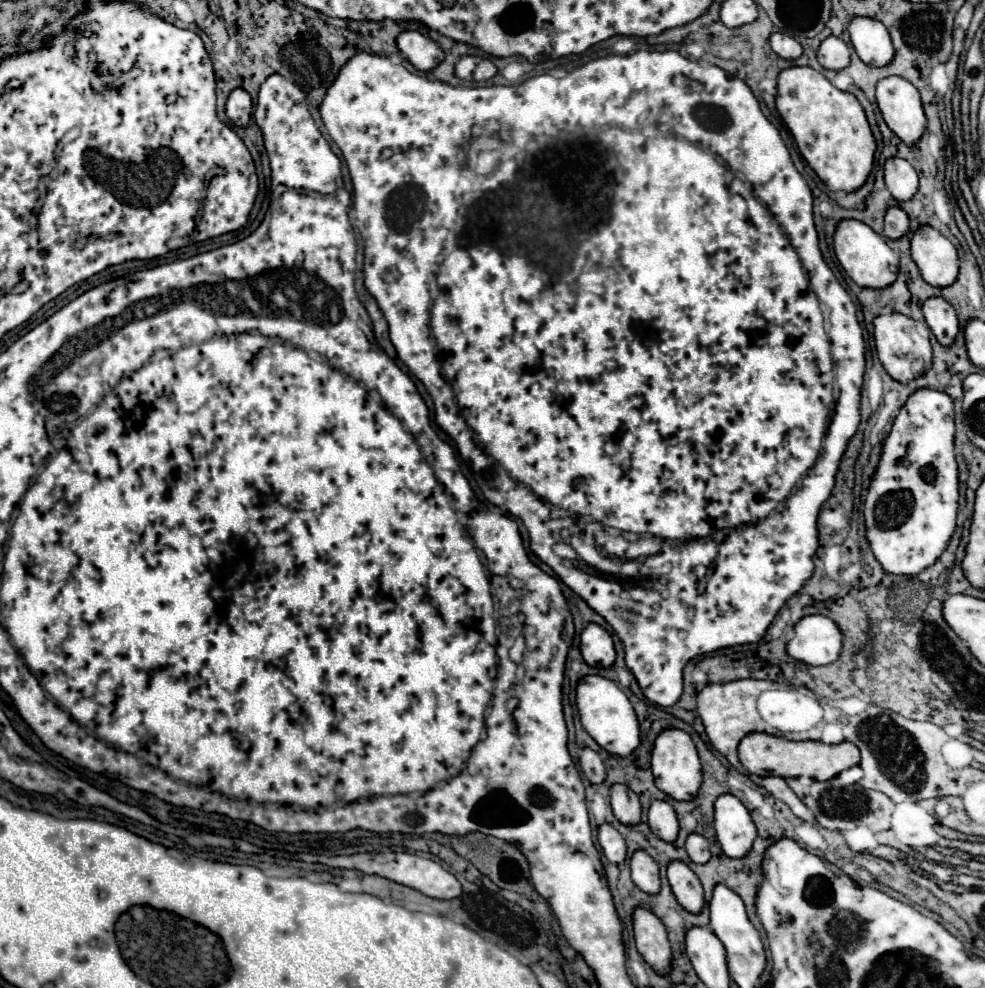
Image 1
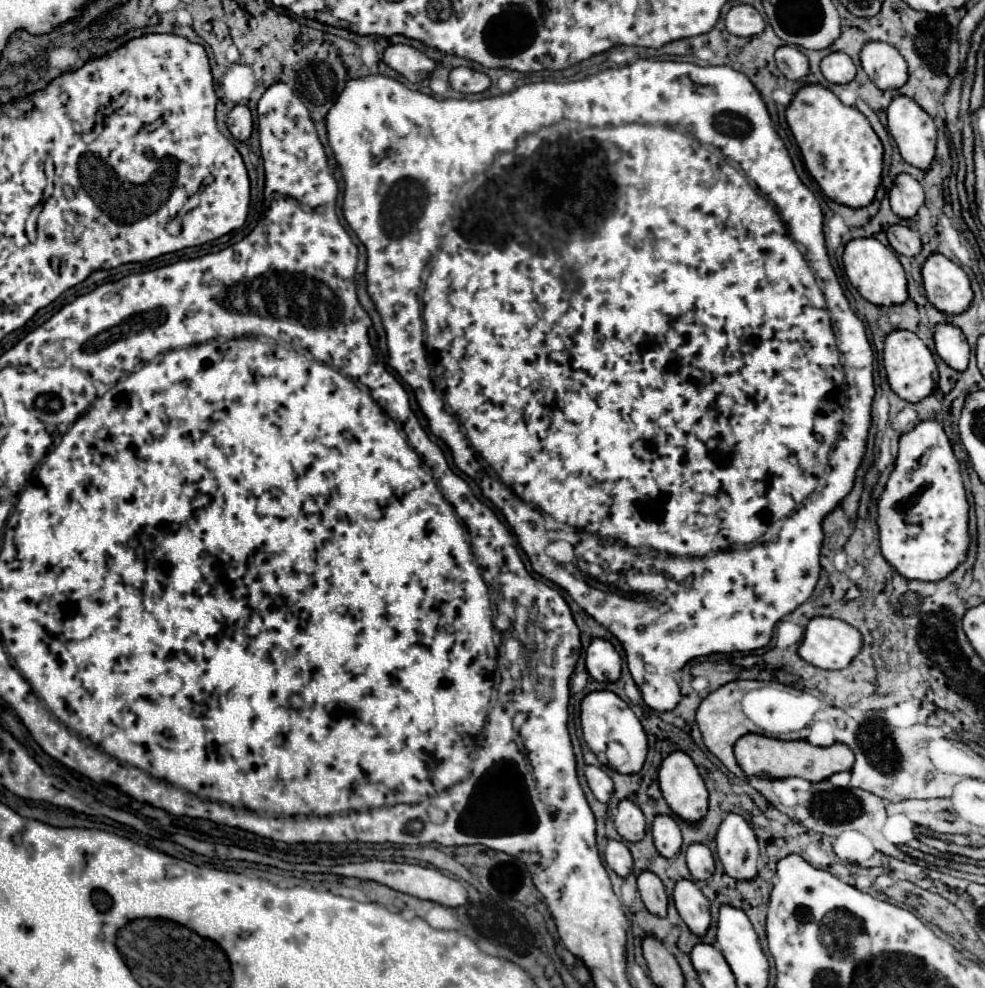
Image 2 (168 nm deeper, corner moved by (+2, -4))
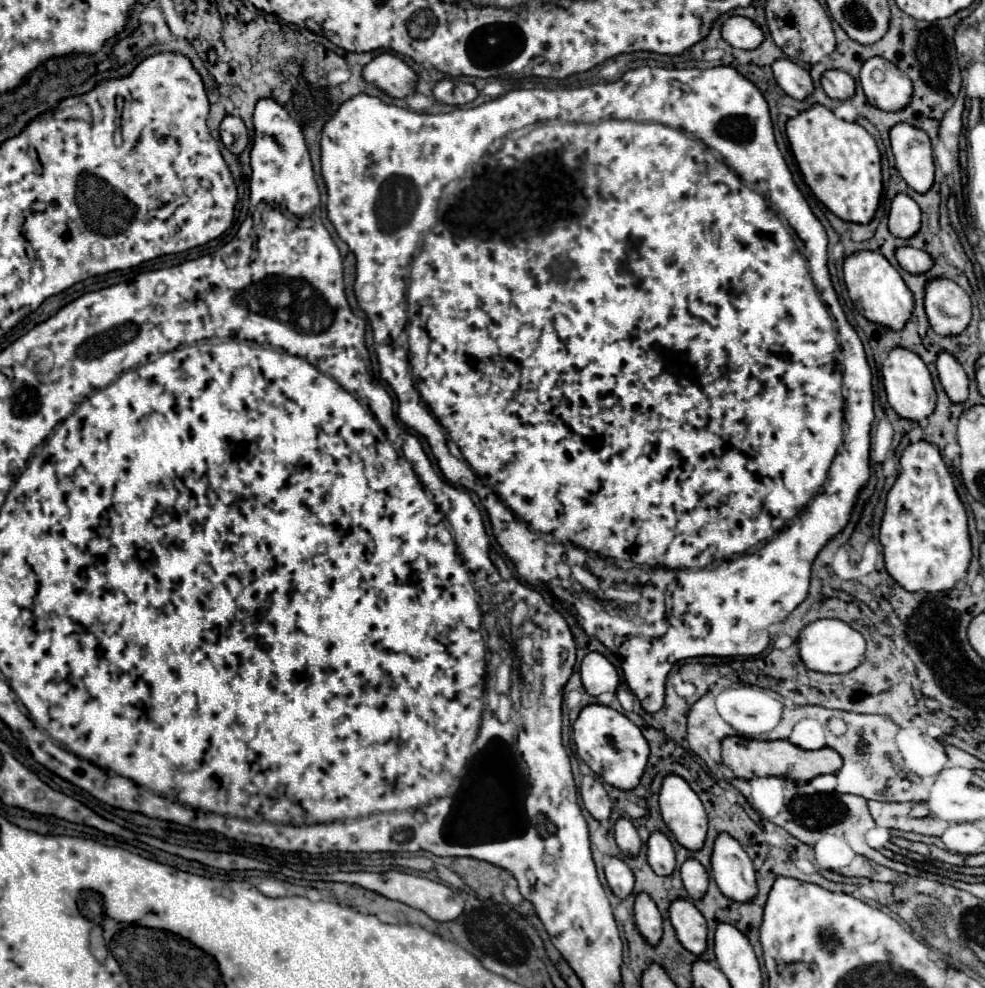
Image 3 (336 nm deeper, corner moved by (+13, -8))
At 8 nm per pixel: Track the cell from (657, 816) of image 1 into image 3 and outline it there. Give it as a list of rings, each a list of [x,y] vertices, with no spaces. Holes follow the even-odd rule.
[[[653,832],[647,842],[647,860],[655,874],[669,876],[675,870],[675,852],[669,838],[661,832]]]

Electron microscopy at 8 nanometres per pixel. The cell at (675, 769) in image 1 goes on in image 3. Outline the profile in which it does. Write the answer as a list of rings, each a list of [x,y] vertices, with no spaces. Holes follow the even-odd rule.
[[[669,774],[663,780],[659,806],[665,824],[681,846],[691,852],[703,848],[703,840],[707,836],[707,812],[699,796],[681,776]]]

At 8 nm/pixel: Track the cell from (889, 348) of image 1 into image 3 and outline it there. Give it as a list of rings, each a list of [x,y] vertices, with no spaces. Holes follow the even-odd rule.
[[[893,348],[887,360],[883,362],[883,384],[885,384],[885,392],[887,392],[887,400],[891,408],[901,418],[919,422],[933,414],[935,404],[937,404],[935,386],[933,386],[929,368],[923,364],[923,360],[919,360],[919,356],[915,356],[915,352],[905,350],[905,348]]]

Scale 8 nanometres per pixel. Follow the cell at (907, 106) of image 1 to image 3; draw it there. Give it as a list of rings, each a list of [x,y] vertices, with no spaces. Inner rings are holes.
[[[905,122],[893,126],[889,136],[895,154],[895,166],[903,180],[915,192],[929,192],[935,182],[933,148],[929,136]]]

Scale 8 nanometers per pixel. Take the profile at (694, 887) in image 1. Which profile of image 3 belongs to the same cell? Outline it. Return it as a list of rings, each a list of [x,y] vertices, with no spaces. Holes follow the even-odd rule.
[[[681,898],[675,900],[669,908],[669,918],[683,948],[701,956],[707,950],[707,922],[693,902]]]

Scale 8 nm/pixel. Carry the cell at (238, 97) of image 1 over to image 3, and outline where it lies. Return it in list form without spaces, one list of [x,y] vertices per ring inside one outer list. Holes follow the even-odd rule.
[[[225,116],[219,132],[225,148],[233,154],[241,154],[249,144],[249,132],[239,116]]]

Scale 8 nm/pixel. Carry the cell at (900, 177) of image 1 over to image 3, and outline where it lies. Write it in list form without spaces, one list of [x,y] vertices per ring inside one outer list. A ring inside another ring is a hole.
[[[897,194],[889,212],[889,230],[897,238],[913,238],[921,228],[921,210],[907,194]]]

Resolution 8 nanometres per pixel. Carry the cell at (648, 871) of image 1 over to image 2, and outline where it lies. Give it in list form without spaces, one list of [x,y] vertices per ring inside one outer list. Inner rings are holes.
[[[654,872],[638,874],[638,892],[642,896],[642,902],[646,904],[646,908],[652,914],[666,916],[666,906],[668,906],[666,890],[664,890],[662,880],[658,880],[658,876],[654,876]]]

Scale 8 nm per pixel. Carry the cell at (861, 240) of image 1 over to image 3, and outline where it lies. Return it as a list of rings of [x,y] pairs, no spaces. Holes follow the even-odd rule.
[[[877,252],[851,254],[843,266],[843,278],[845,278],[847,290],[849,290],[849,298],[853,300],[855,308],[869,322],[875,322],[879,326],[885,326],[885,328],[891,328],[897,332],[911,318],[913,306],[915,306],[911,290],[903,282],[901,274],[887,262],[885,256],[881,256]]]

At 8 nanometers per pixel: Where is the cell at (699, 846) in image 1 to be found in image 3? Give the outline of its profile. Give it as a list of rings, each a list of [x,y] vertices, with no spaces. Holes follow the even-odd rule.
[[[695,858],[687,860],[681,866],[681,878],[683,878],[685,890],[689,892],[689,896],[693,900],[701,900],[705,896],[707,886],[709,886],[709,876],[707,876],[705,868]]]

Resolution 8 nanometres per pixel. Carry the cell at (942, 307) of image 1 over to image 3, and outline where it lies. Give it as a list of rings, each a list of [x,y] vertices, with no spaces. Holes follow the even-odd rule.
[[[941,352],[937,360],[937,370],[939,370],[939,380],[953,404],[961,404],[969,396],[969,380],[963,370],[963,366],[955,360],[955,356]]]

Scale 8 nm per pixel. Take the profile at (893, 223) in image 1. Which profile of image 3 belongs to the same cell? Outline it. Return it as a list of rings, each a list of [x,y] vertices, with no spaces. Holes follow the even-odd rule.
[[[911,246],[897,248],[897,262],[909,274],[925,274],[933,266],[933,258],[927,252]]]

